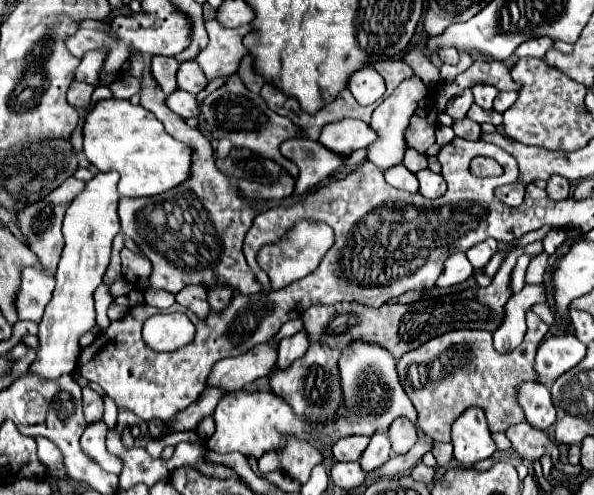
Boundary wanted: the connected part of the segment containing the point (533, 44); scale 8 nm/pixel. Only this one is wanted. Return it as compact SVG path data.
M540 37L540 39L530 39L526 43L522 43L514 55L516 57L536 57L536 59L542 59L546 55L548 49L554 47L554 41L548 39L548 37Z

